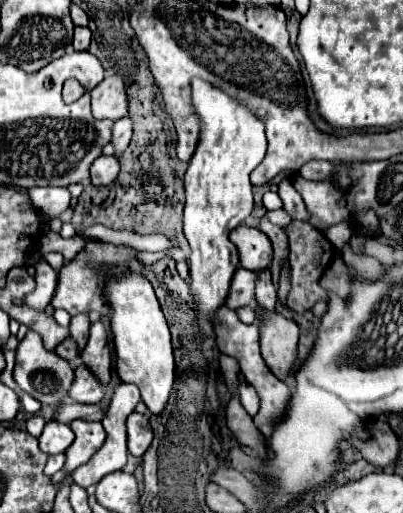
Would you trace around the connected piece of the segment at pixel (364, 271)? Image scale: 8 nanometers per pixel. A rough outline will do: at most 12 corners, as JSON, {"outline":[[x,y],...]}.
{"outline":[[345,243],[341,257],[367,279],[379,277],[383,267],[369,255],[353,253]]}

